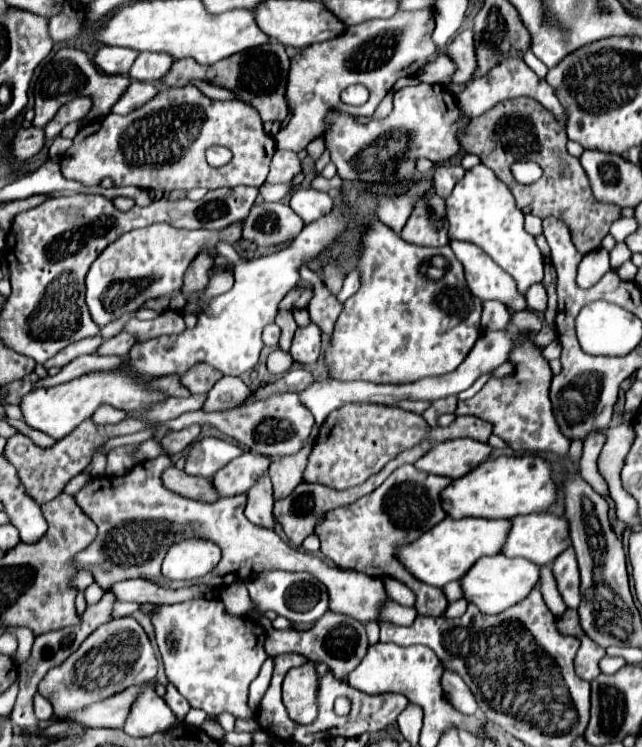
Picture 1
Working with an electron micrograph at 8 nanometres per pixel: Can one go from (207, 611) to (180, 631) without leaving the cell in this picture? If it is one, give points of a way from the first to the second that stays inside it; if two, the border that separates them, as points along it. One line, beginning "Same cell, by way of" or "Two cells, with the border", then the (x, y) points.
Same cell, by way of (194, 625)

